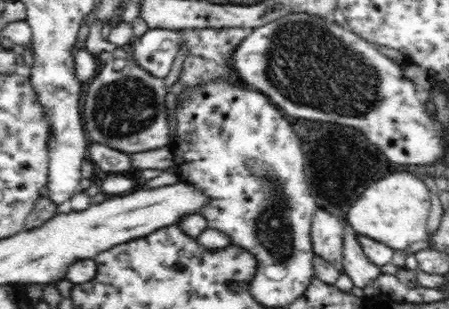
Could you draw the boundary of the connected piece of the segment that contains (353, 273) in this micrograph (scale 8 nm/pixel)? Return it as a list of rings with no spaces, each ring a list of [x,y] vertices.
[[[344,220],[344,236],[342,249],[342,264],[346,273],[357,288],[373,286],[375,279],[380,275],[379,266],[371,263],[363,252],[358,233],[347,220]]]

